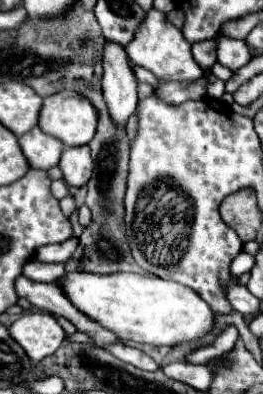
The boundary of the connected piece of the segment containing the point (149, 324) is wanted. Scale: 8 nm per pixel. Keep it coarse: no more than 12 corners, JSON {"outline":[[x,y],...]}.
{"outline":[[71,273],[59,285],[121,341],[203,339],[215,313],[153,275]]}

